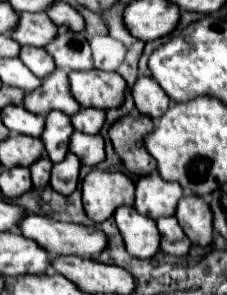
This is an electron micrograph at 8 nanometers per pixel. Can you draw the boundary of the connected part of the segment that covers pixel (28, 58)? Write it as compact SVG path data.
M24 45L24 47L20 47L20 55L18 55L18 57L24 61L24 65L26 65L38 79L50 75L50 73L54 71L54 67L56 67L56 65L52 63L52 57L50 57L44 49L40 49L40 47Z

